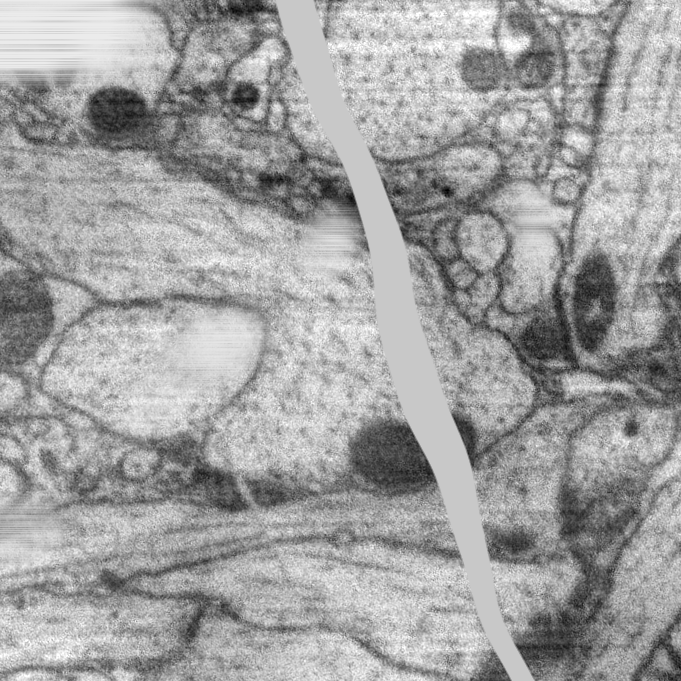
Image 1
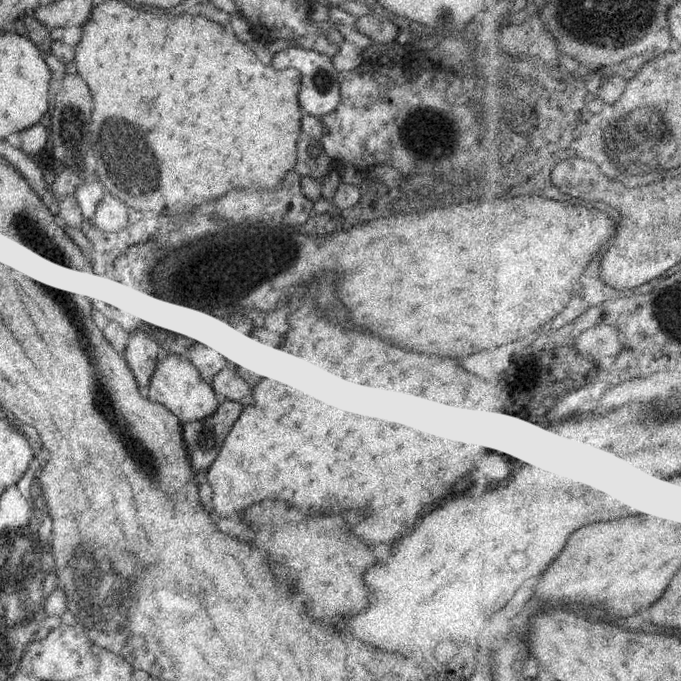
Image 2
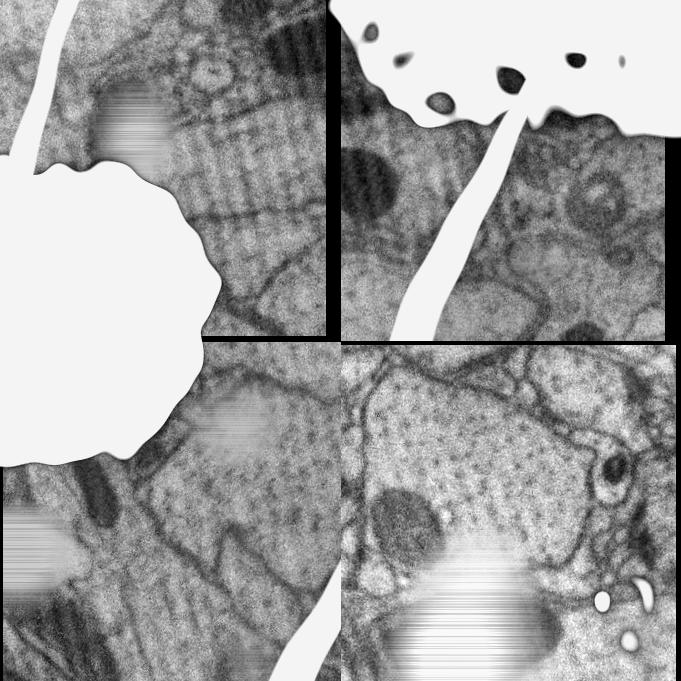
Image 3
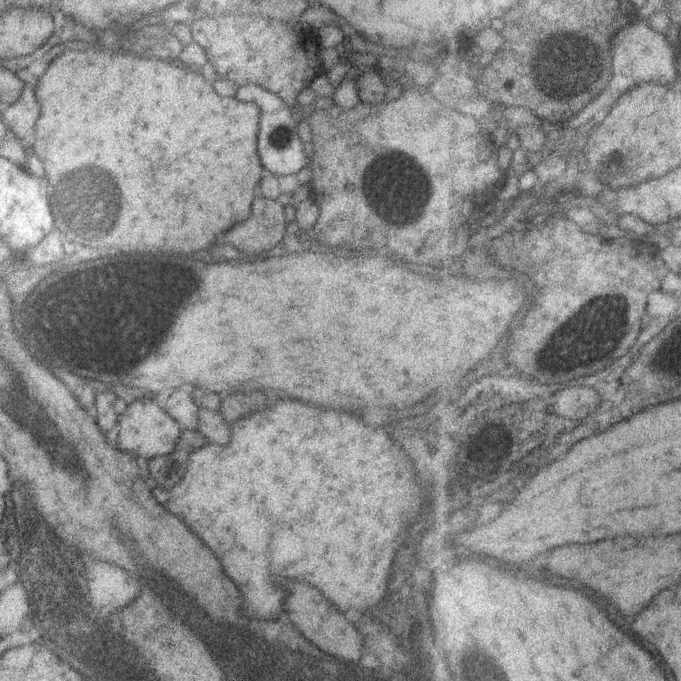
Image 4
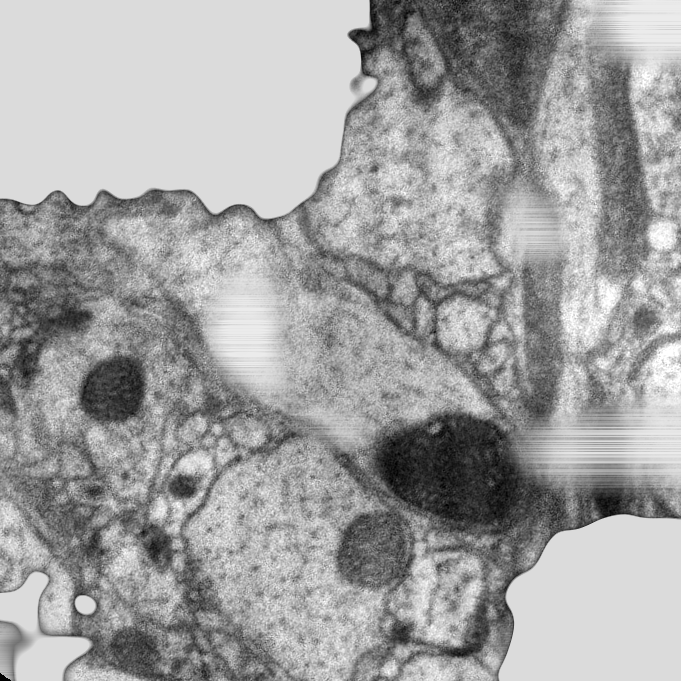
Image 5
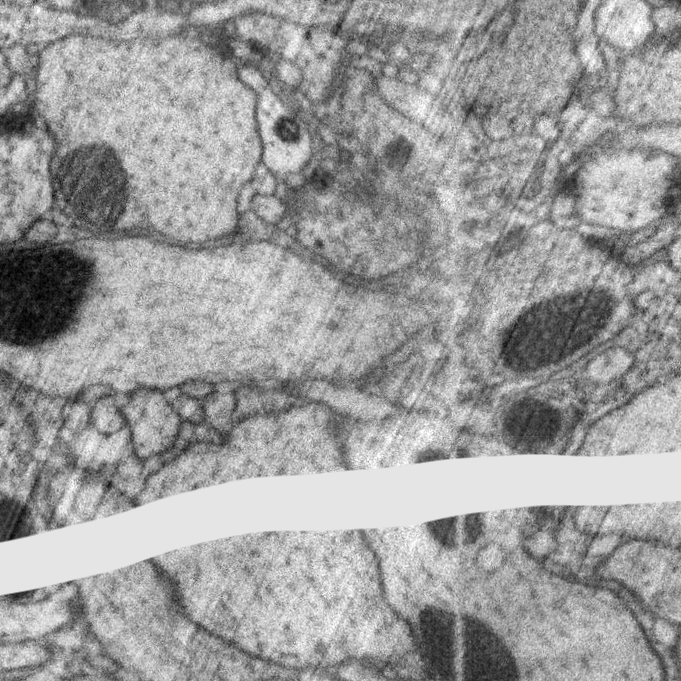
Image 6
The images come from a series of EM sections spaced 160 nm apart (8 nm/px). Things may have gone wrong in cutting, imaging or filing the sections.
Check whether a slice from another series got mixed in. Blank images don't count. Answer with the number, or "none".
none

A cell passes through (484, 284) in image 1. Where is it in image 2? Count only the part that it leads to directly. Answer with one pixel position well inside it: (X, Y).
(227, 384)

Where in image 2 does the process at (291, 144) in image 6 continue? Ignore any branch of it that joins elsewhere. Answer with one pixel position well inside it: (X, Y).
(318, 95)

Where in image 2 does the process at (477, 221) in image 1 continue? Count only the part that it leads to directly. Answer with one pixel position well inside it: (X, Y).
(206, 356)

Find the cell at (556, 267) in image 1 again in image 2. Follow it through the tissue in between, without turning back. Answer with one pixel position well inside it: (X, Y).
(176, 384)

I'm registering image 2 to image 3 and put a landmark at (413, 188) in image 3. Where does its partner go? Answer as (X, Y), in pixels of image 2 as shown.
(484, 135)

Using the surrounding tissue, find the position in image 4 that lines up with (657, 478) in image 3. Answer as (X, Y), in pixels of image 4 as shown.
(323, 137)

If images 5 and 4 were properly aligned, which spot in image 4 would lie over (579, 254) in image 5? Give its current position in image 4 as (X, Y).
(96, 564)

